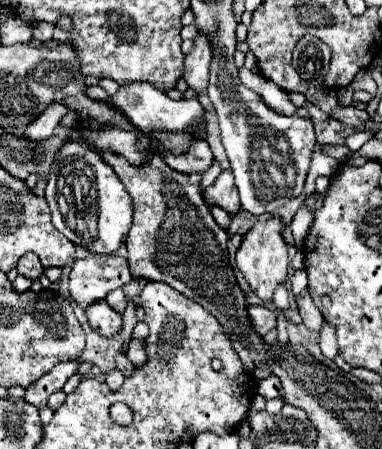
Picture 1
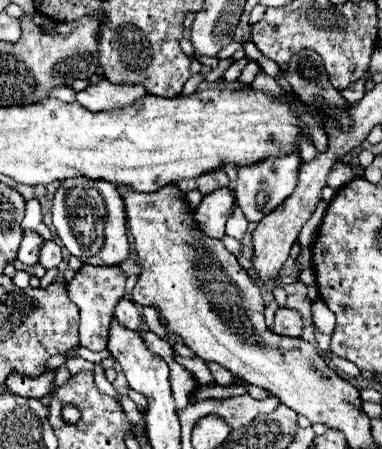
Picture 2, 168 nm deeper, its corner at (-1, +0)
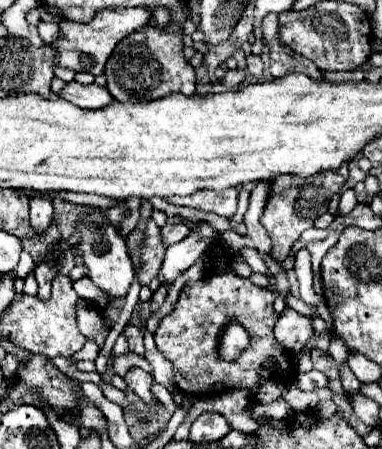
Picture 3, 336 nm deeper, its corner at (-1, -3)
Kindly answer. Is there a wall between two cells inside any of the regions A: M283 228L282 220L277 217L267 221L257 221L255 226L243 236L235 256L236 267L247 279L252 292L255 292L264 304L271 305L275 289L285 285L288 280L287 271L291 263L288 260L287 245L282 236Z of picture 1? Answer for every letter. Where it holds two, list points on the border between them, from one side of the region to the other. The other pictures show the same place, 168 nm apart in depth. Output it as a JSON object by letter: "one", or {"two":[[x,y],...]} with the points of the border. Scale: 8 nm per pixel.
{"A":"one"}

